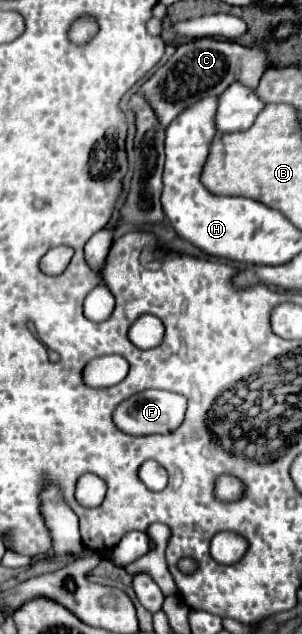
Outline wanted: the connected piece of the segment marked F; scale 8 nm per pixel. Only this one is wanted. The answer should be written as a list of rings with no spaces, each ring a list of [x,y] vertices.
[[[143,390],[117,406],[115,424],[133,436],[167,434],[175,430],[185,416],[187,398],[167,390]]]

